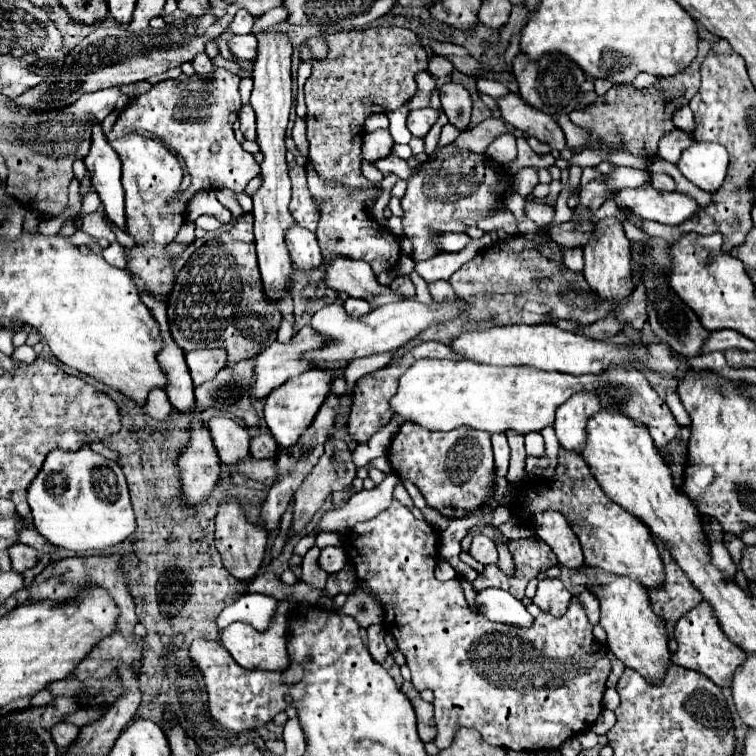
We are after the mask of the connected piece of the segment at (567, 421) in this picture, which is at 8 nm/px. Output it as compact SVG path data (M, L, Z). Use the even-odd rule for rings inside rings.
M596 390L572 394L564 406L558 406L554 430L566 450L580 452L586 438L586 420L600 408L600 394L596 394Z

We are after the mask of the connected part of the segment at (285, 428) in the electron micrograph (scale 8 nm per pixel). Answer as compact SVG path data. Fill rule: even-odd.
M310 368L304 374L300 374L296 378L290 378L282 386L274 388L266 396L266 400L264 400L264 420L270 428L270 434L274 436L276 444L278 444L278 448L284 450L286 446L296 444L298 436L312 424L320 404L324 402L326 394L330 392L330 382L332 382L330 372L320 370L320 368Z

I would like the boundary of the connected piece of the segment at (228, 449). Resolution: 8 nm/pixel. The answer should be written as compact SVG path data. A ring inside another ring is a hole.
M212 416L208 420L208 428L214 440L214 448L224 464L232 464L238 458L244 458L250 454L250 448L248 448L250 436L246 428L242 428L232 418Z

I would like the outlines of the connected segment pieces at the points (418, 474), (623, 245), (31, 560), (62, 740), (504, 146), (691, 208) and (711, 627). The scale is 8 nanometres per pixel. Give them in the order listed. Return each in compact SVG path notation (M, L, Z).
M404 422L400 426L398 434L392 438L386 456L388 456L388 462L394 470L394 474L398 474L400 480L408 478L412 484L416 484L418 490L422 492L424 500L428 502L428 506L438 510L446 518L462 518L464 514L468 514L474 508L488 502L488 498L492 494L494 456L492 456L492 444L490 444L488 432L480 432L480 430L472 430L472 428L456 428L450 432L430 432L414 422Z
M616 216L604 218L592 230L592 238L588 246L584 246L584 278L588 280L590 288L598 292L602 298L624 298L632 290L630 282L630 240L624 234L624 226Z
M18 542L8 548L7 551L11 559L12 568L17 572L24 572L36 564L38 554L36 554L34 548L26 544Z
M62 722L60 726L54 726L52 728L52 740L56 742L56 748L58 750L64 750L64 748L68 748L78 738L78 732L80 732L78 726Z
M510 132L496 136L486 148L484 156L492 162L510 162L516 158L516 138Z
M652 186L624 188L614 194L614 202L618 204L618 208L622 210L628 208L630 212L638 214L644 220L654 220L670 226L682 224L684 220L692 218L696 210L700 210L698 202L692 196L682 194L678 190L656 192Z
M702 600L696 608L692 608L688 614L684 614L676 626L674 626L674 638L678 642L678 650L674 654L674 664L696 670L704 676L708 676L716 686L728 688L734 670L744 662L746 652L732 644L726 634L720 630L720 624L716 616L712 614L712 606Z

